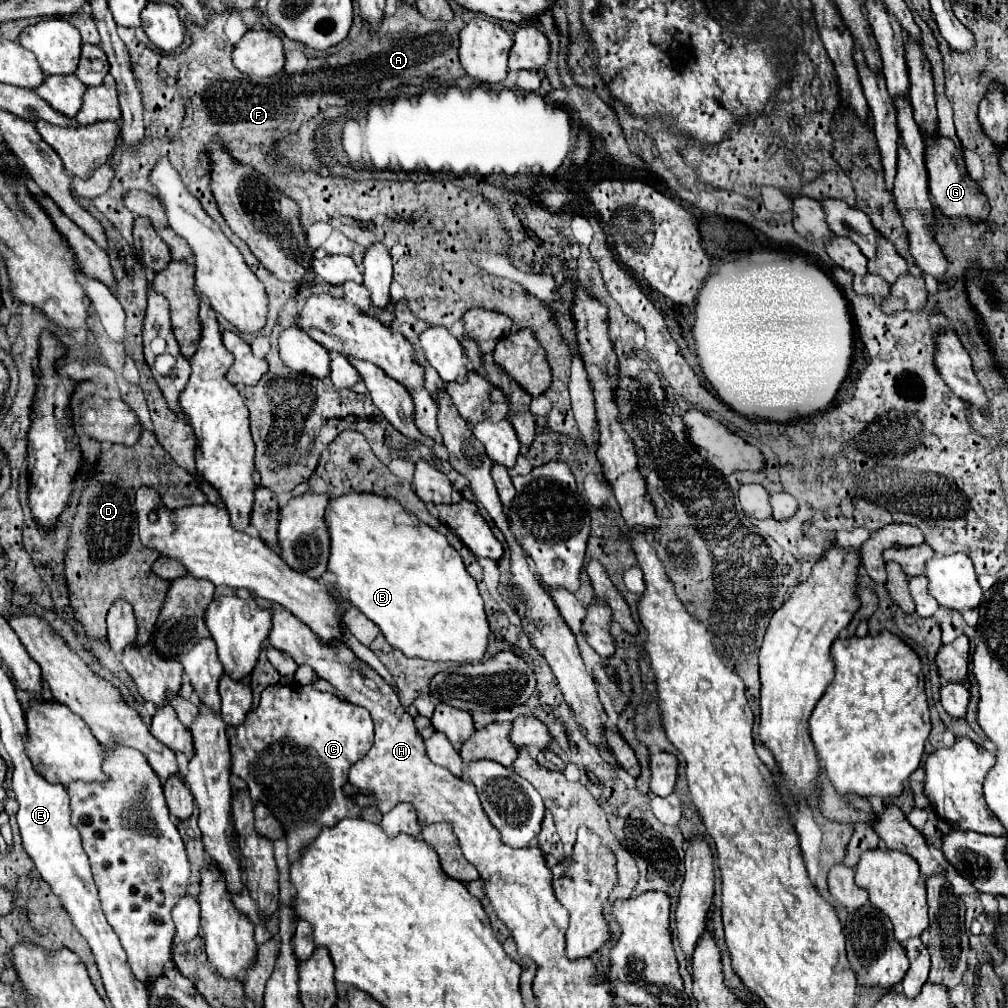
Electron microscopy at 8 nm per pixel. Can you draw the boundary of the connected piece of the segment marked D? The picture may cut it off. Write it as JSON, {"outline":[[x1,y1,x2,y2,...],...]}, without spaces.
{"outline":[[143,430,137,446,113,444,103,452,99,472,89,478,89,484,77,506,77,518,73,522,65,562,71,606,75,610,75,618,85,626,87,634,93,638,103,638,107,634,107,610,111,608,113,600,125,598,133,604,139,624,137,642,141,646,149,642,159,610,171,586,171,580,161,580,151,570,153,562,159,558,159,552,145,548,137,536,135,492,143,484,163,492,163,504,167,508,183,508,207,502,205,494,197,488,195,478,179,464,173,464,173,458,157,444,153,432]]}

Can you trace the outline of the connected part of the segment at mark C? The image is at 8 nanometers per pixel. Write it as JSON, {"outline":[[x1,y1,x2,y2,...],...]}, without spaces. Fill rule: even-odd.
{"outline":[[273,684,261,692,261,702,247,714,241,726,227,726,231,746,231,772,237,774,249,786,249,796,255,802,265,804,281,822,287,838,289,864,297,862,303,850,319,836,321,828,333,826,347,816,359,816,361,806,353,798,345,796,343,786,347,782,349,768,361,760,373,744,373,722,365,708,351,702,341,702,329,692,319,692,313,686]]}

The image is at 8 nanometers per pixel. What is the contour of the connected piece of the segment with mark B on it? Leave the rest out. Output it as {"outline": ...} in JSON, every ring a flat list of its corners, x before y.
{"outline":[[345,494,329,502,325,520,331,534,331,556,327,570,337,574,335,588,375,622,387,642,405,656,431,662,479,662,489,642,489,626,477,582,463,566,459,552,443,534,401,508,397,500,381,500,369,494]]}

